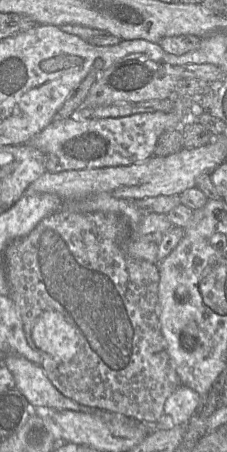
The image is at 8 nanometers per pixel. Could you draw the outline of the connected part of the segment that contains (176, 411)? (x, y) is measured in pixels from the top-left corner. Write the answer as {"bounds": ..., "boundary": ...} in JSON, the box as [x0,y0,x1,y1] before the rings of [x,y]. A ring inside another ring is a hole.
{"bounds":[164,386,202,426],"boundary":[[[179,386],[166,400],[164,413],[171,417],[174,426],[187,426],[198,411],[202,397],[194,390]]]}

